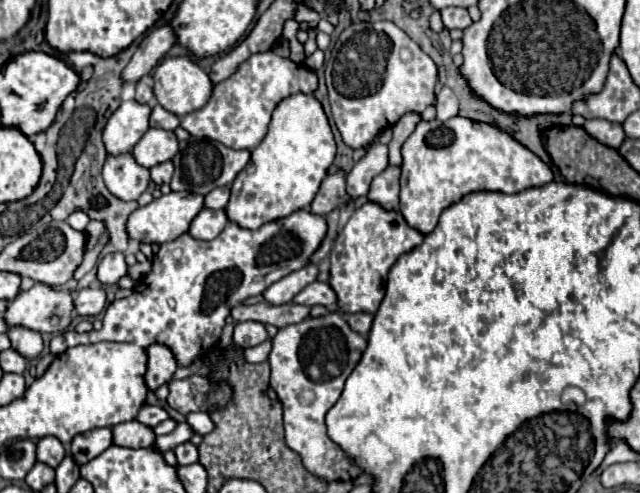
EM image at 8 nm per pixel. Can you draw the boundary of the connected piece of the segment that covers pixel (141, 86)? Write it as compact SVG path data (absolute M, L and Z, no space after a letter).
M138 81L138 83L136 83L136 101L138 101L138 103L154 105L154 103L156 103L156 99L154 99L152 87L150 87L150 85L146 85L146 83L142 83L142 81Z

